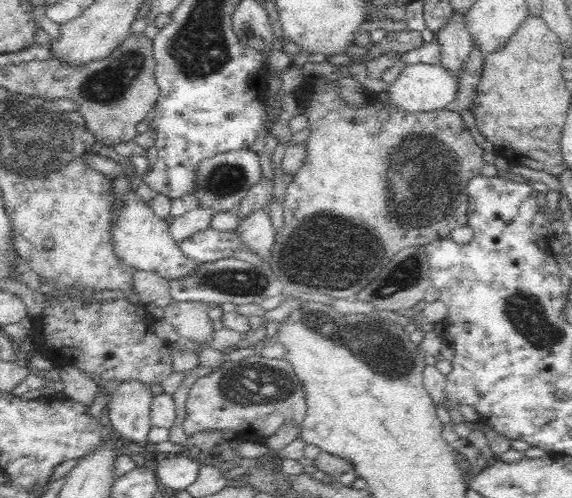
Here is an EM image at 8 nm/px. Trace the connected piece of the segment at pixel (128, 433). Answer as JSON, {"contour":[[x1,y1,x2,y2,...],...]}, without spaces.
{"contour":[[126,381,113,391,107,404,109,428,118,439,128,439,142,446,149,442,153,399,150,386,141,381]]}

